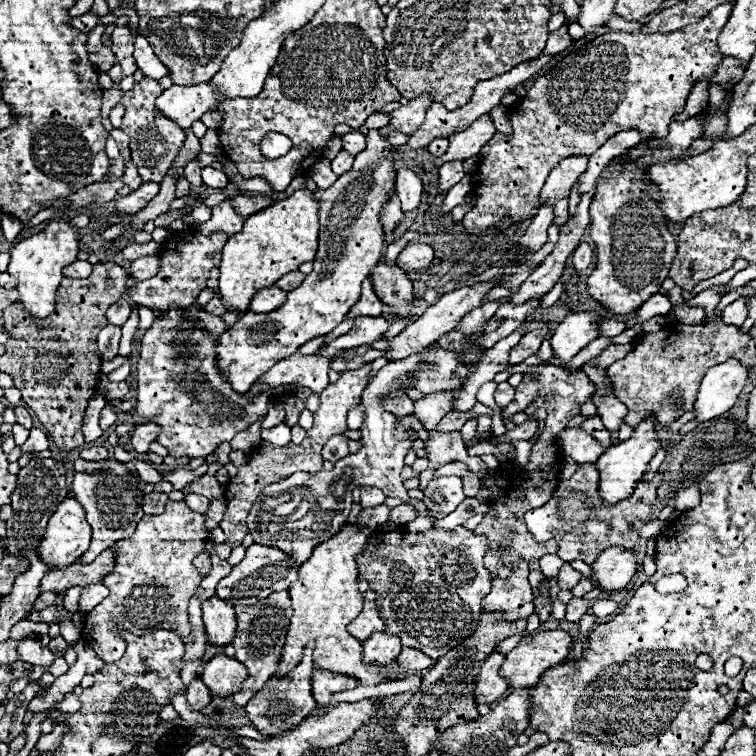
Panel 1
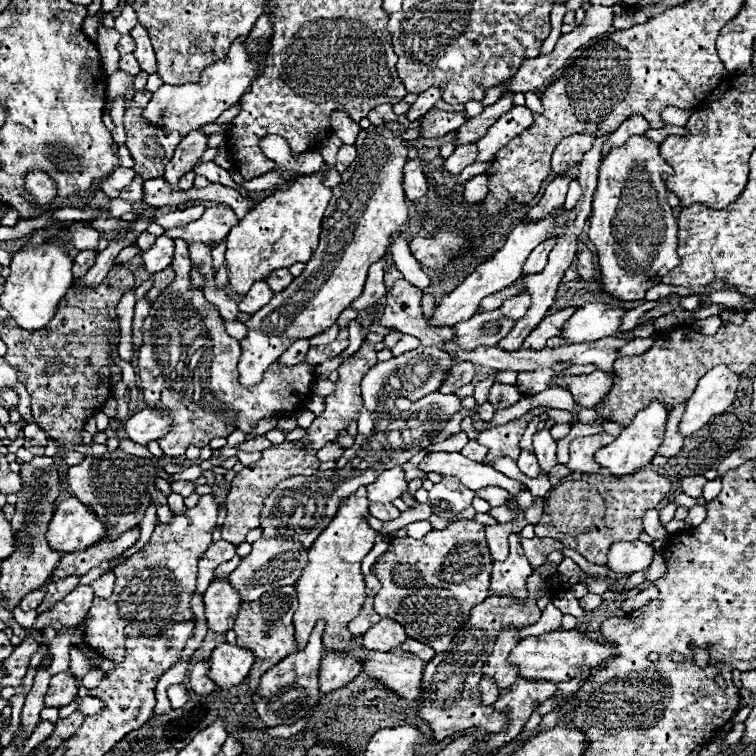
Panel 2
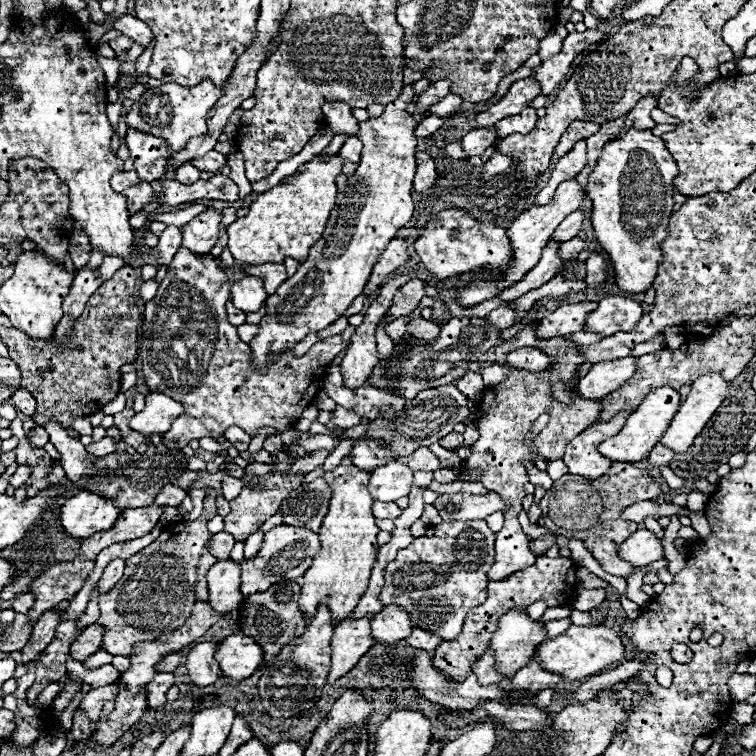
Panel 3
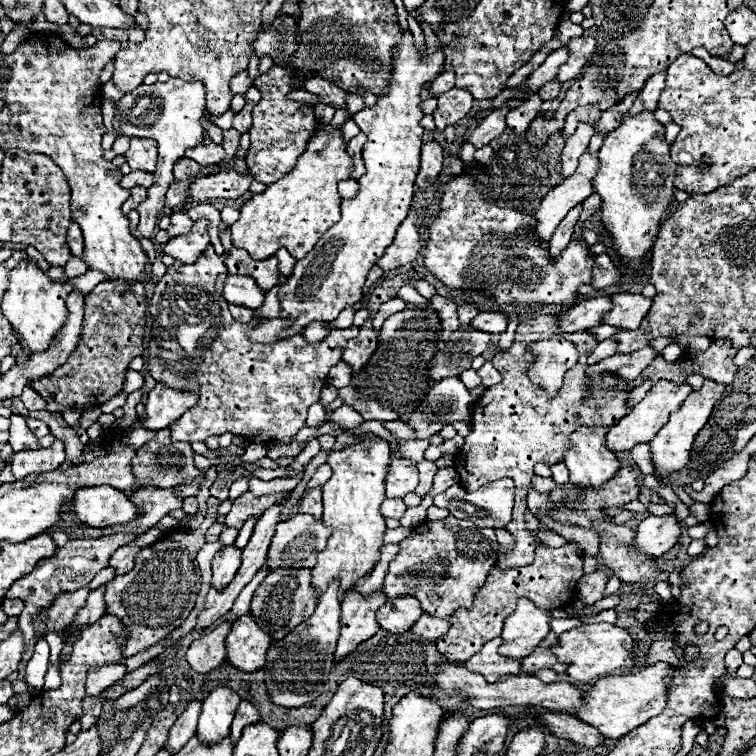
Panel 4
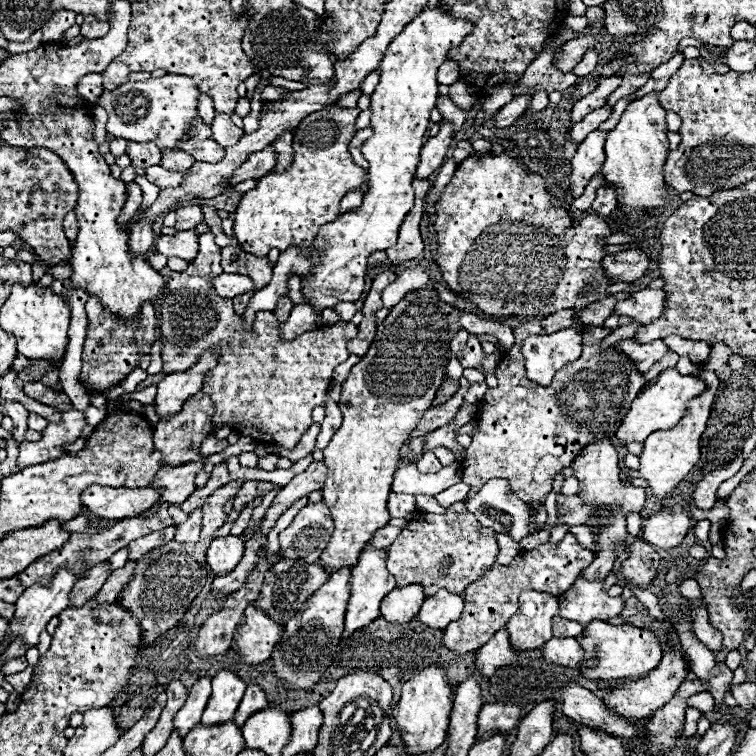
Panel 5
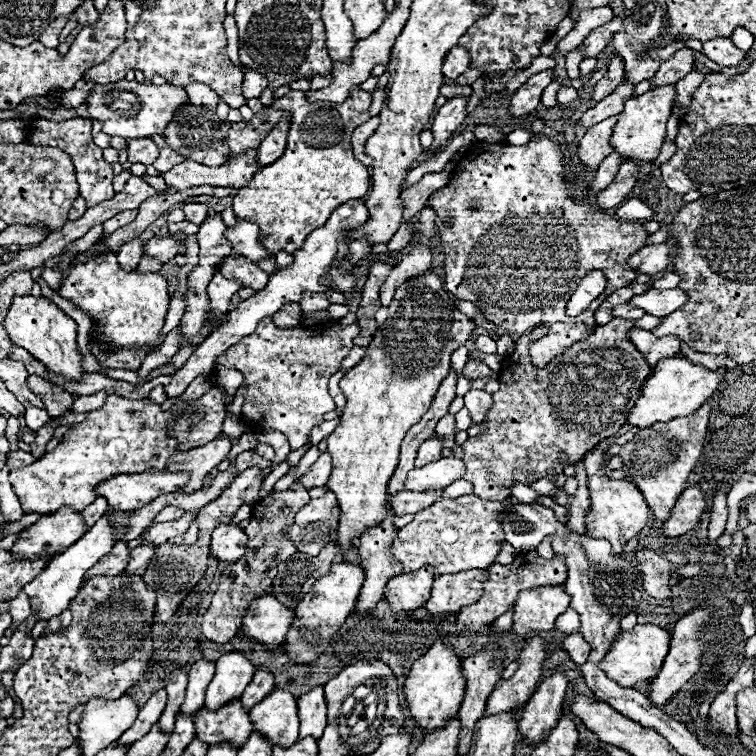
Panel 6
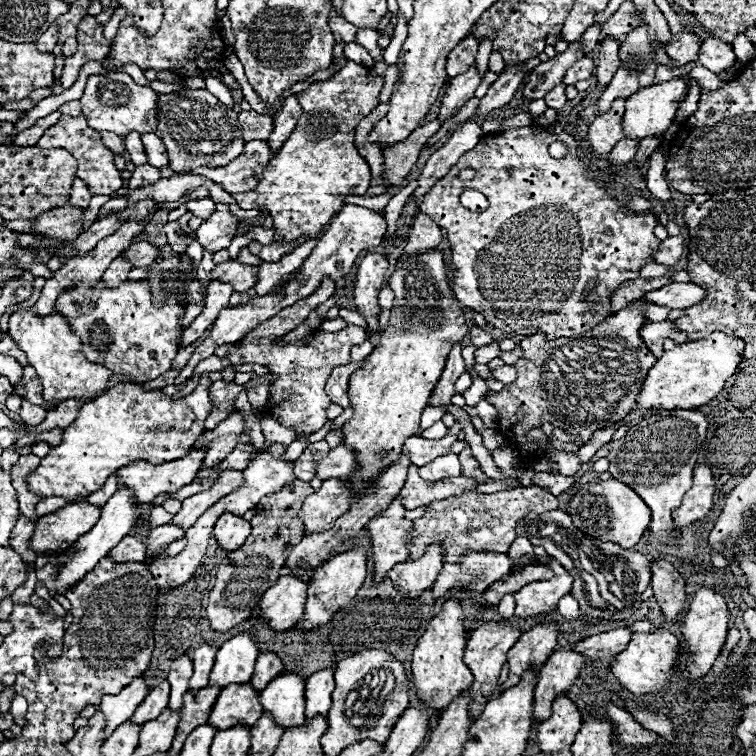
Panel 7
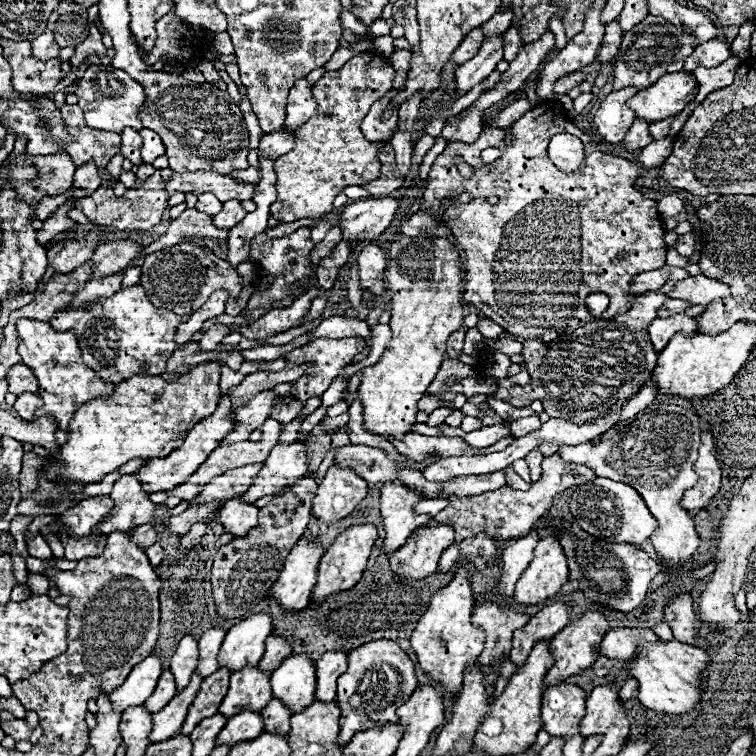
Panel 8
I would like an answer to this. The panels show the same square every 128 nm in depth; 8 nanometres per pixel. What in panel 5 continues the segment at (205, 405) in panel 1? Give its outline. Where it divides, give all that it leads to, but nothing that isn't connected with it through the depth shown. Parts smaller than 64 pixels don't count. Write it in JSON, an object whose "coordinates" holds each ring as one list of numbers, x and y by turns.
{"coordinates":[[204,232,200,234,200,252,196,260,192,260,184,272,170,274,164,296,156,302,158,330,164,338,160,350,164,362,162,372,186,372,196,364,200,352,208,352,208,348,220,352,217,365,206,373,201,390,214,402,212,432,228,424,240,436,250,436,256,442,276,442,284,448,294,448,300,436,314,424,312,410,324,406,332,372,350,356,346,342,358,336,358,326,352,322,338,322,304,332,288,342,278,338,276,316,272,312,258,312,252,330,240,334,240,320,244,318,234,314,232,304,220,300,212,288,212,280,220,272,220,248,214,244,212,232]]}

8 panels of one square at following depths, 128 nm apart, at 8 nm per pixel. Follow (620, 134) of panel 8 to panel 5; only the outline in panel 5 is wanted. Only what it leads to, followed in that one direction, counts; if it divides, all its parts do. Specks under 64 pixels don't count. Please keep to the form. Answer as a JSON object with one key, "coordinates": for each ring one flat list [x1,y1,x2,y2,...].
{"coordinates":[[600,130,590,132,586,140,580,144,572,158,572,174,570,174,570,190,564,196,564,204,572,204,580,192,584,192,588,180,602,168,604,164,604,140,606,134]]}

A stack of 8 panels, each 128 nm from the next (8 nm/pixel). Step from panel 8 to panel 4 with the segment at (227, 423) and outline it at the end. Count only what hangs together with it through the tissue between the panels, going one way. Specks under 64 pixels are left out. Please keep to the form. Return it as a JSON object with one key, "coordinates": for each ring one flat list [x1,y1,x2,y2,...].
{"coordinates":[[112,486,80,488,72,502,74,522,88,528,128,524,136,518,136,506,124,492]]}

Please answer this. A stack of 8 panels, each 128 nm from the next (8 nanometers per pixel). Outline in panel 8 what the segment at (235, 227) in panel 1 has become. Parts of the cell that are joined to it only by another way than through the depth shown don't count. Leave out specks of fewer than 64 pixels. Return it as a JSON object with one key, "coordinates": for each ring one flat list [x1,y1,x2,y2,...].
{"coordinates":[[112,240,106,244,100,244,90,258,94,264,94,278,110,276,118,270,126,270,130,266,130,260,136,260,142,254,144,246,134,240]]}

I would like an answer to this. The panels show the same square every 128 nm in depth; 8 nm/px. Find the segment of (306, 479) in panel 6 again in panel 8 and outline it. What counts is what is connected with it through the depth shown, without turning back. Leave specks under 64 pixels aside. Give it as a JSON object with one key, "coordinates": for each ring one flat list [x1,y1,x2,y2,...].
{"coordinates":[[348,444,340,448,334,456,334,464,340,468,352,468,370,486,376,486,380,482,392,482,398,478,396,462,392,462,382,450,362,444]]}

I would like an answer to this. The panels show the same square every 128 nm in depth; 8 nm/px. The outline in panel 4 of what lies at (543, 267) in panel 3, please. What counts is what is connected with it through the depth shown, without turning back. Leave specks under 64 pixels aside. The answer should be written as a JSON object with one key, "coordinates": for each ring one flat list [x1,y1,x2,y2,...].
{"coordinates":[[578,204,576,208,572,208,572,212,568,212,568,216,560,222,560,226,556,228,554,236,550,238,550,246,548,246,548,258,554,258,554,256,560,256,560,252,568,246,570,238,572,238,572,228,576,226,576,220,582,212,582,204]]}

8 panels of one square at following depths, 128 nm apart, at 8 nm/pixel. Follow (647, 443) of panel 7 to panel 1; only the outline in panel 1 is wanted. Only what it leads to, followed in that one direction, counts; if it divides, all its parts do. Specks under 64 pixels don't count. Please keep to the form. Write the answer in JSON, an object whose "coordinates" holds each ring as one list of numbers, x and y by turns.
{"coordinates":[[734,358,718,366,712,366,702,378,698,390,698,400,694,406,696,418,700,422,708,422,728,412,736,404,736,398,742,392,746,380,748,380,748,368,744,368]]}

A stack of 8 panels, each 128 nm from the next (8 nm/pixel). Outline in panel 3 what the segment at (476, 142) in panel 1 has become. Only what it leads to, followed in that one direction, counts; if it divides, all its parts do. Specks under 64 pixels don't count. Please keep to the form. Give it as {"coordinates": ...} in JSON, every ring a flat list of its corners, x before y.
{"coordinates":[[524,78,524,80,514,82,510,86,510,90,506,92,506,96,498,104,494,104,490,110,486,110,486,112,476,116,474,128,486,128,488,124,494,126,502,118,520,114,520,110,528,106,528,100,536,98,538,94,540,94,538,84,532,78]]}

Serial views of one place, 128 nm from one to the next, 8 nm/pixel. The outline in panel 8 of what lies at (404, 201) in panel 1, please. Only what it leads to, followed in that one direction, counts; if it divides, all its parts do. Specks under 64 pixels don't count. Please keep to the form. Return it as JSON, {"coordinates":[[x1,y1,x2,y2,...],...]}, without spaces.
{"coordinates":[[502,36,484,40,478,54,460,68,456,68,456,94,464,96,476,84,486,80,496,70,496,64,500,60,502,60]]}

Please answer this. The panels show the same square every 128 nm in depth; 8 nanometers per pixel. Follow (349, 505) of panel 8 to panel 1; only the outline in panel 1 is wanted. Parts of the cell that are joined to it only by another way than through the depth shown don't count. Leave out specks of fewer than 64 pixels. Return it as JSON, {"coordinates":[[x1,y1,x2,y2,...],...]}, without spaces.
{"coordinates":[[252,544,248,550,246,550,246,556,244,560,232,568,232,572,222,578,218,582,218,588,216,588,216,596,220,596,222,600,228,600,228,604,232,606,244,606,244,604,258,604,260,600,264,600,268,594,272,592,278,592,278,590,288,590,288,586,292,582,298,580,298,574,296,574,298,566,296,562,284,554,282,550,278,548,272,548,272,546,262,546,262,544]]}

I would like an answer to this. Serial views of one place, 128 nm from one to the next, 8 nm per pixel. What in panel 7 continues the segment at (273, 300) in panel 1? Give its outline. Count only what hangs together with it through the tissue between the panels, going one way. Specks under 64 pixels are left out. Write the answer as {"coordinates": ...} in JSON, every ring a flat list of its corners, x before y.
{"coordinates":[[212,280,212,282,208,284,206,306,204,306,202,314,182,332,182,338,180,338,182,346,188,346,188,344,192,344,194,340,198,340,198,338,216,322,220,310,228,306,228,300,230,300,232,292,234,292,234,288,232,288,230,284,226,284,226,282]]}

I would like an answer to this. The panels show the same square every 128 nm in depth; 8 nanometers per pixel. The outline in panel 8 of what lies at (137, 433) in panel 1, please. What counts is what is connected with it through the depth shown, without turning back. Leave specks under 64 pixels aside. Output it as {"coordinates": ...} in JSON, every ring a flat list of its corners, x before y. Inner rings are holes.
{"coordinates":[[370,198,346,204,338,218,342,240,350,244,350,250,354,250,352,242,376,240,390,226,398,206,400,200,396,198],[214,324,206,334,202,334,202,340,198,342,198,350,200,352,216,350,216,346,222,342,222,338,228,336,230,332,234,332,230,324]]}

